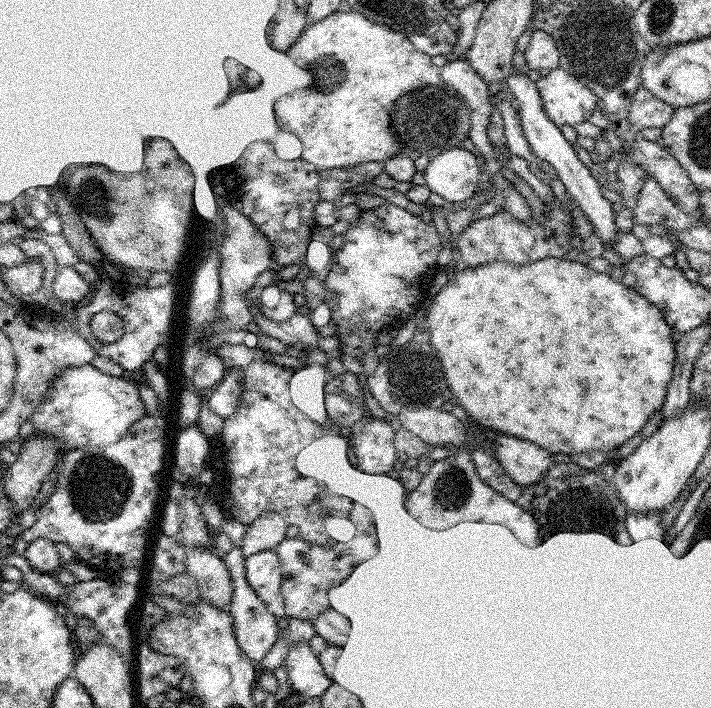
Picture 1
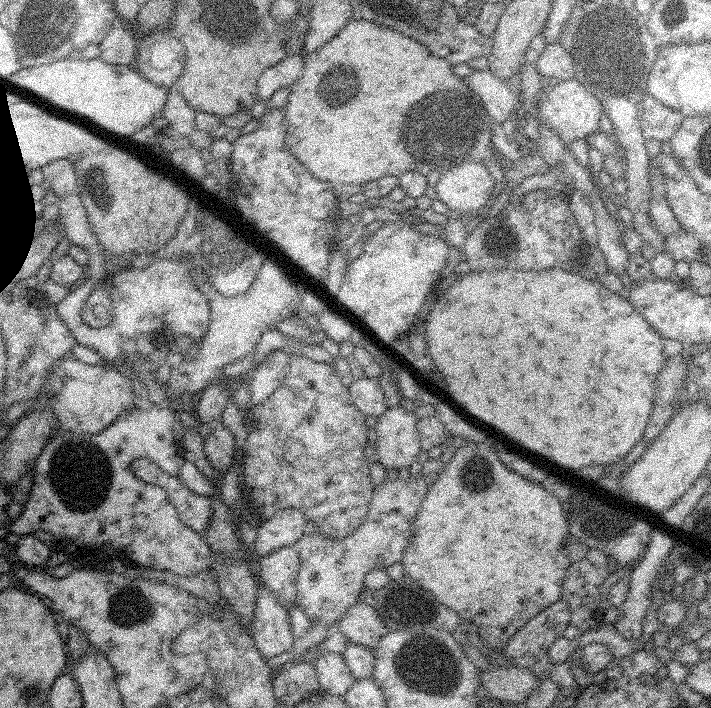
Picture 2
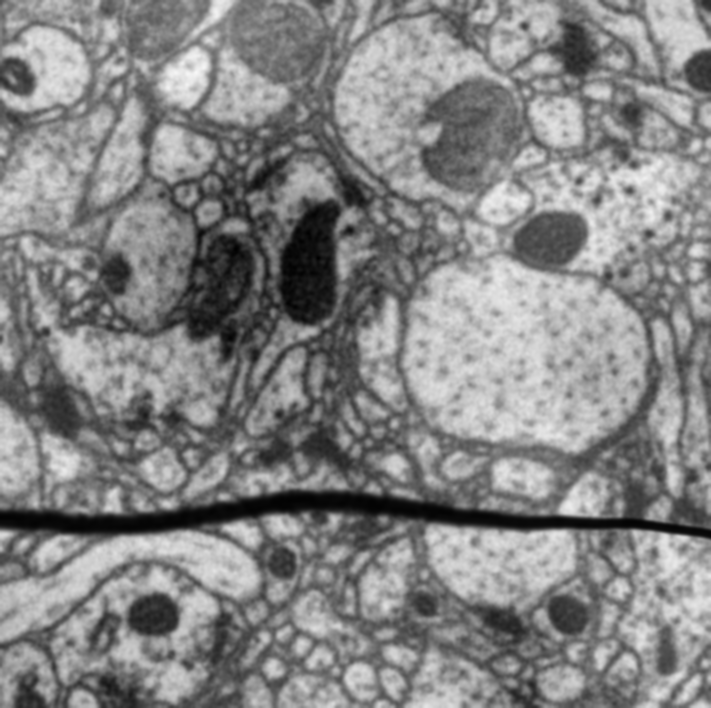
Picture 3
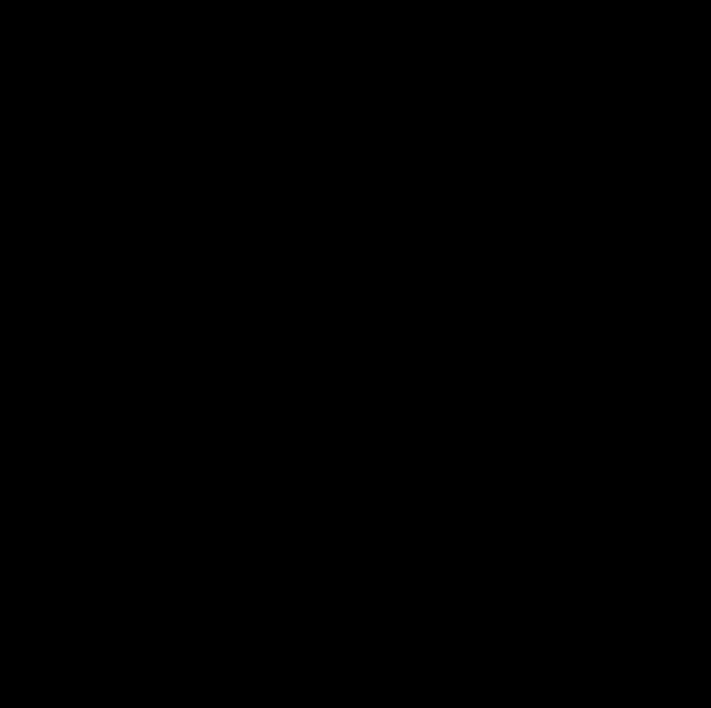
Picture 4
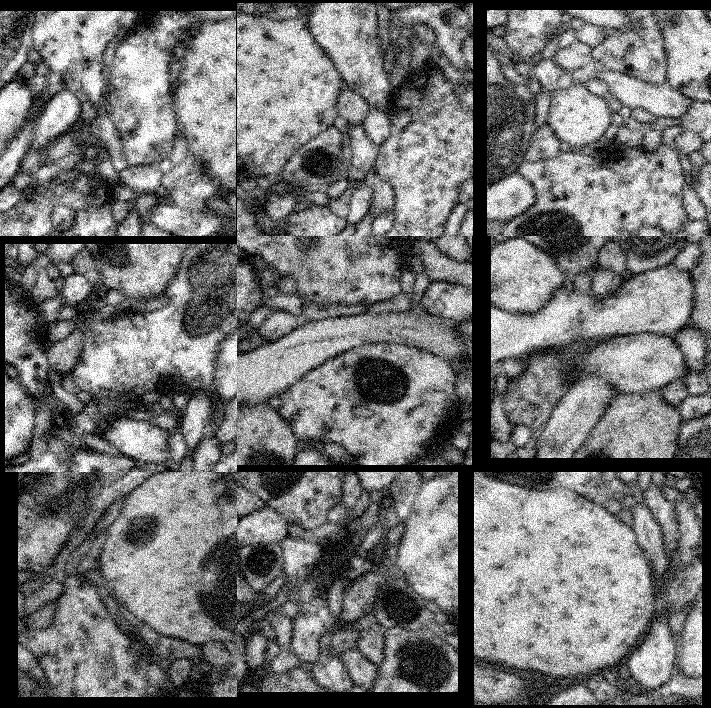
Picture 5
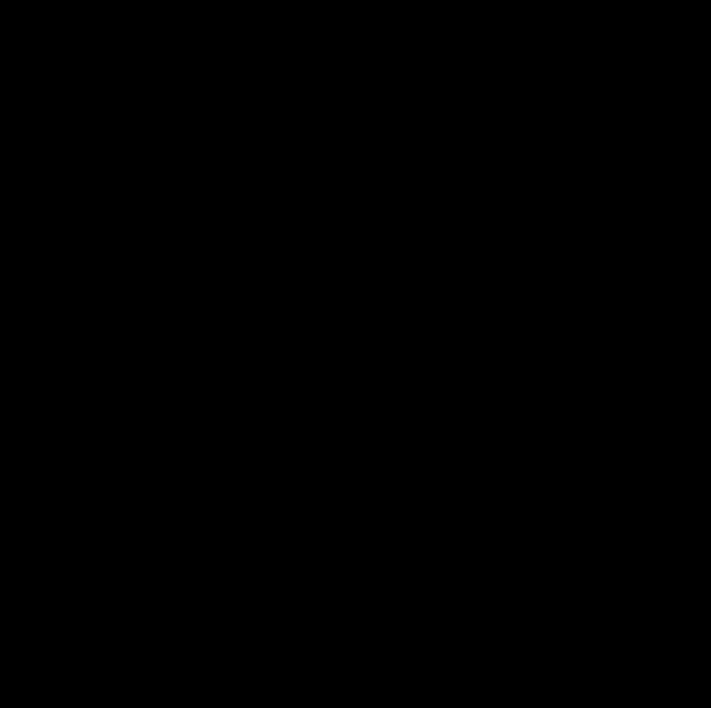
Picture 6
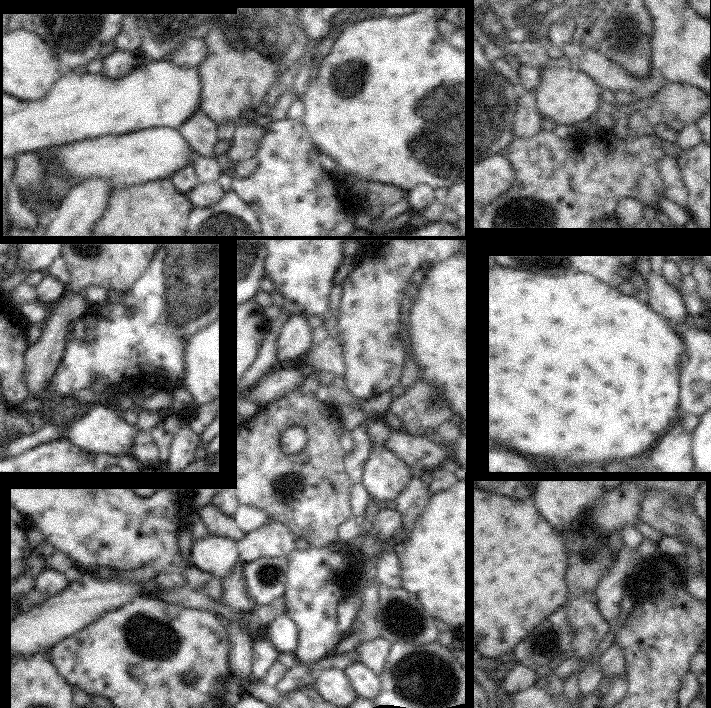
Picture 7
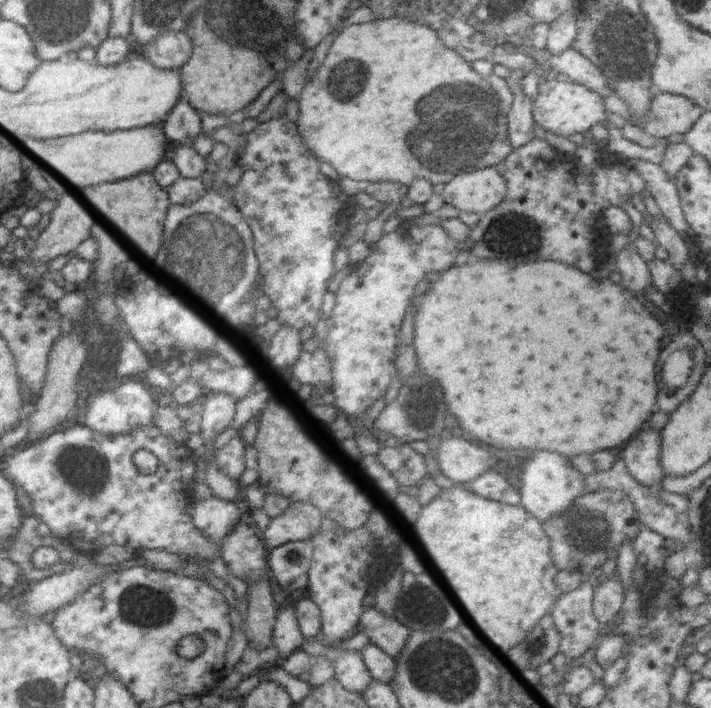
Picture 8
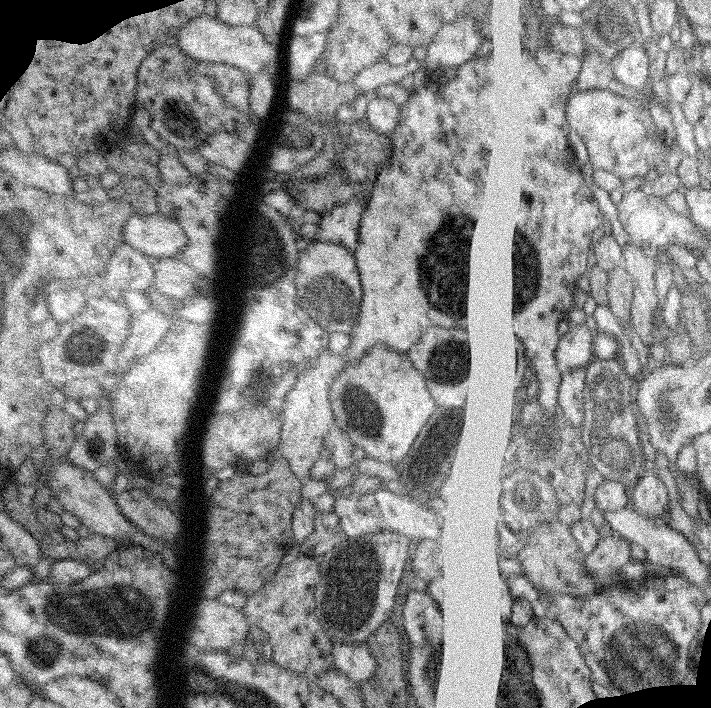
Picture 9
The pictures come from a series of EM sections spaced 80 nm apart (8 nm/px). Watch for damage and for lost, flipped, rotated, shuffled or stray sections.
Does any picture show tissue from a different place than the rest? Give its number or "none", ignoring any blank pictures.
9

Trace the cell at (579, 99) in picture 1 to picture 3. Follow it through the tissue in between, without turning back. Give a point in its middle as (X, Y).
(559, 121)

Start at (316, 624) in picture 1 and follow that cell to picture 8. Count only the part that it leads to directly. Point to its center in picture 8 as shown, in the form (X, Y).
(390, 637)

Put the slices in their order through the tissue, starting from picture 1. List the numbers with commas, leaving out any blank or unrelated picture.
1, 2, 8, 7, 5, 3

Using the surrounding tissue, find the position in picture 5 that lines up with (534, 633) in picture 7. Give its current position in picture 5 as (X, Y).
(301, 156)

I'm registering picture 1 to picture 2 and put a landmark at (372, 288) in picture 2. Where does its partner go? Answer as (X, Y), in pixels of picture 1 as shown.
(364, 272)

